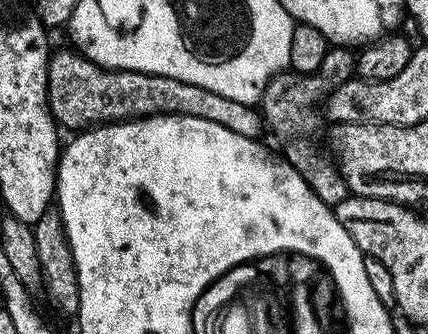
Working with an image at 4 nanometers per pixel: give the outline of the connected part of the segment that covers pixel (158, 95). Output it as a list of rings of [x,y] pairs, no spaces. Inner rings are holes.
[[[73,50],[54,51],[49,57],[49,113],[62,129],[75,127],[77,116],[90,120],[88,123],[93,126],[148,120],[150,116],[190,116],[216,122],[223,130],[232,130],[252,140],[258,139],[267,128],[260,111],[252,104],[223,98],[215,90],[203,90],[203,86],[191,86],[191,82],[179,82],[179,78],[101,68]]]

